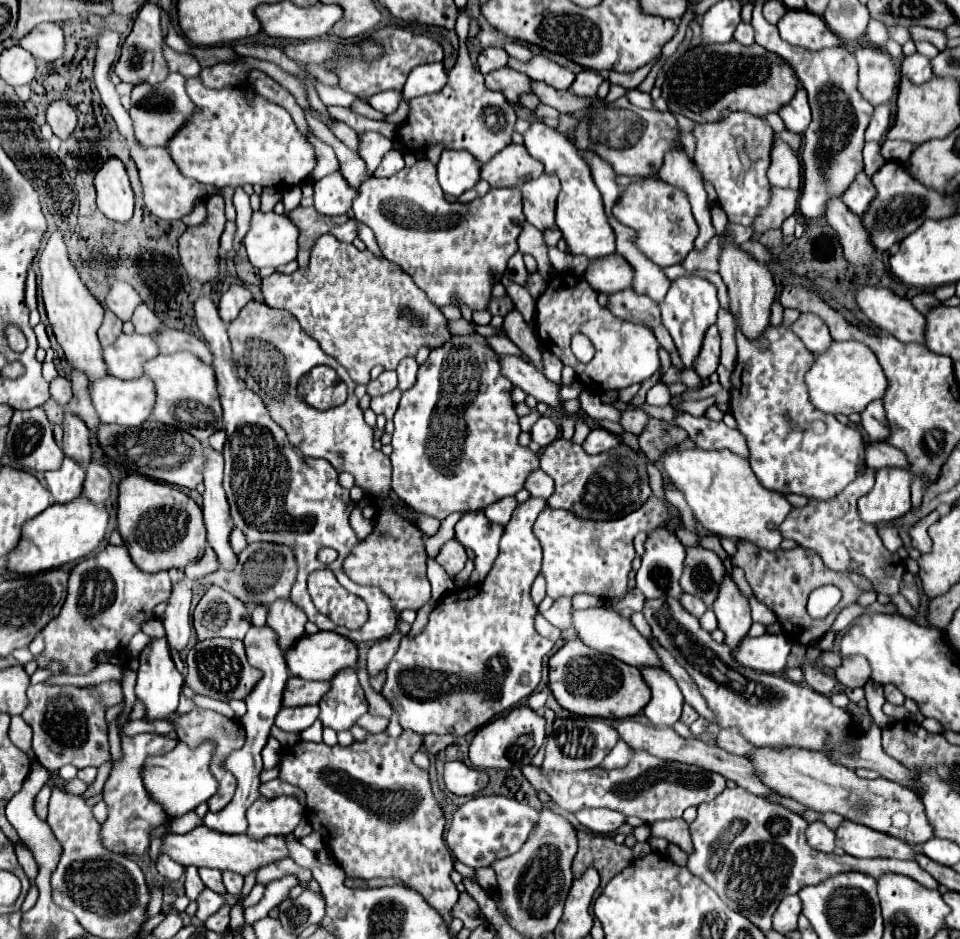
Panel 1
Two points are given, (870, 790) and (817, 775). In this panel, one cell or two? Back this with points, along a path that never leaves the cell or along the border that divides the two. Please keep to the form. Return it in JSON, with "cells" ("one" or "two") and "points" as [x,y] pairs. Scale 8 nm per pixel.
{"cells":"one","points":[[843,779]]}

